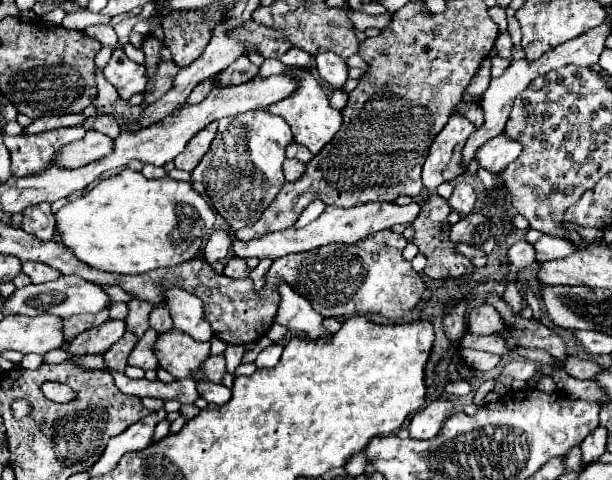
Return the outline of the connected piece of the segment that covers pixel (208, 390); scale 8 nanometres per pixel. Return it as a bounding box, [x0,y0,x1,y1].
[197,382,231,404]

